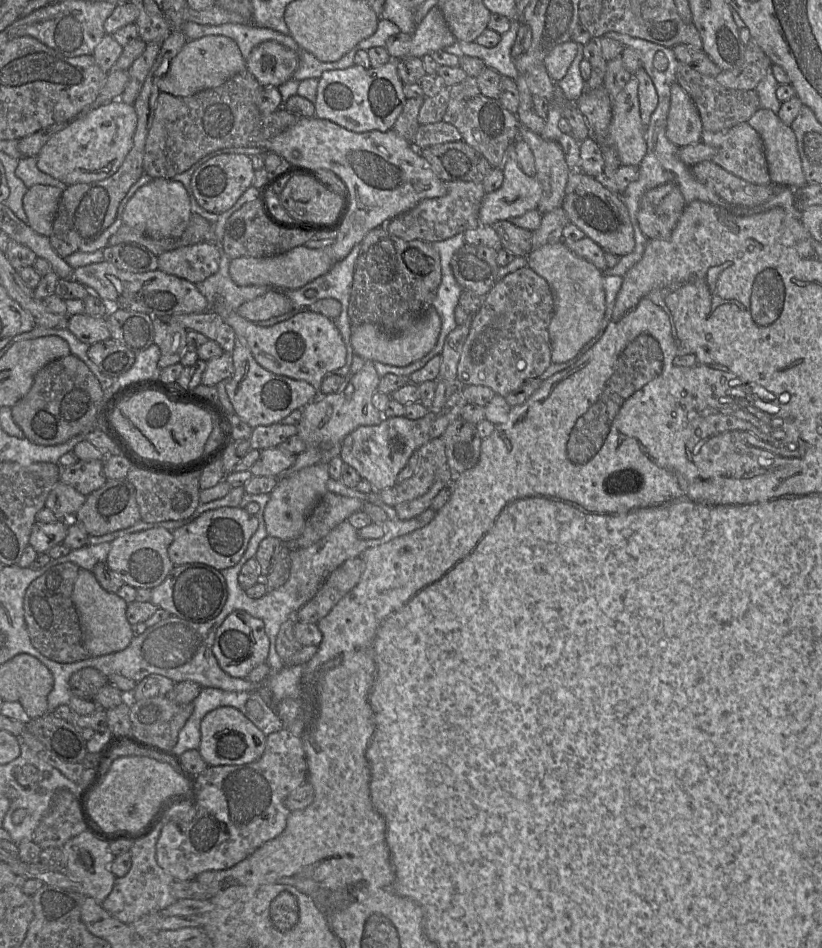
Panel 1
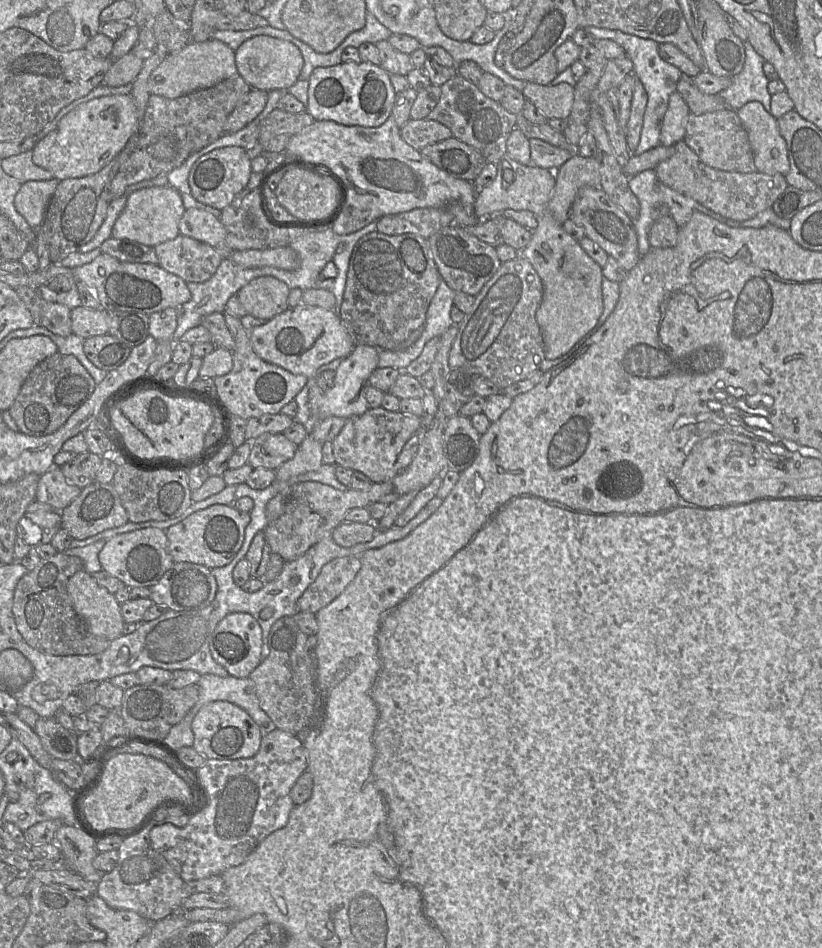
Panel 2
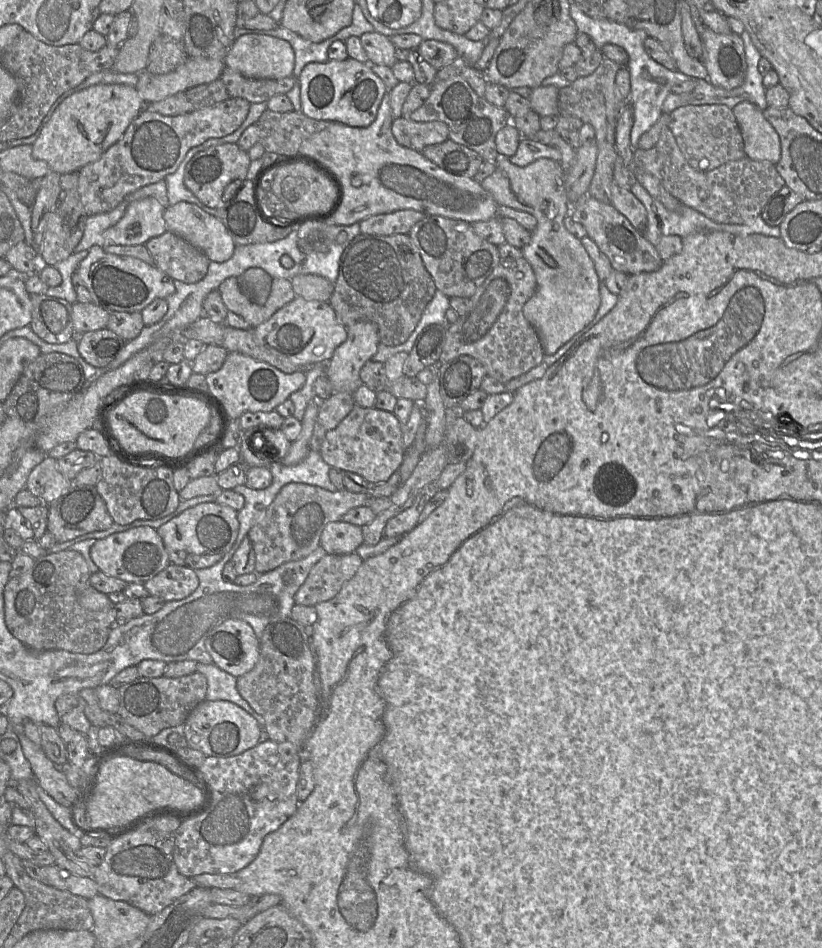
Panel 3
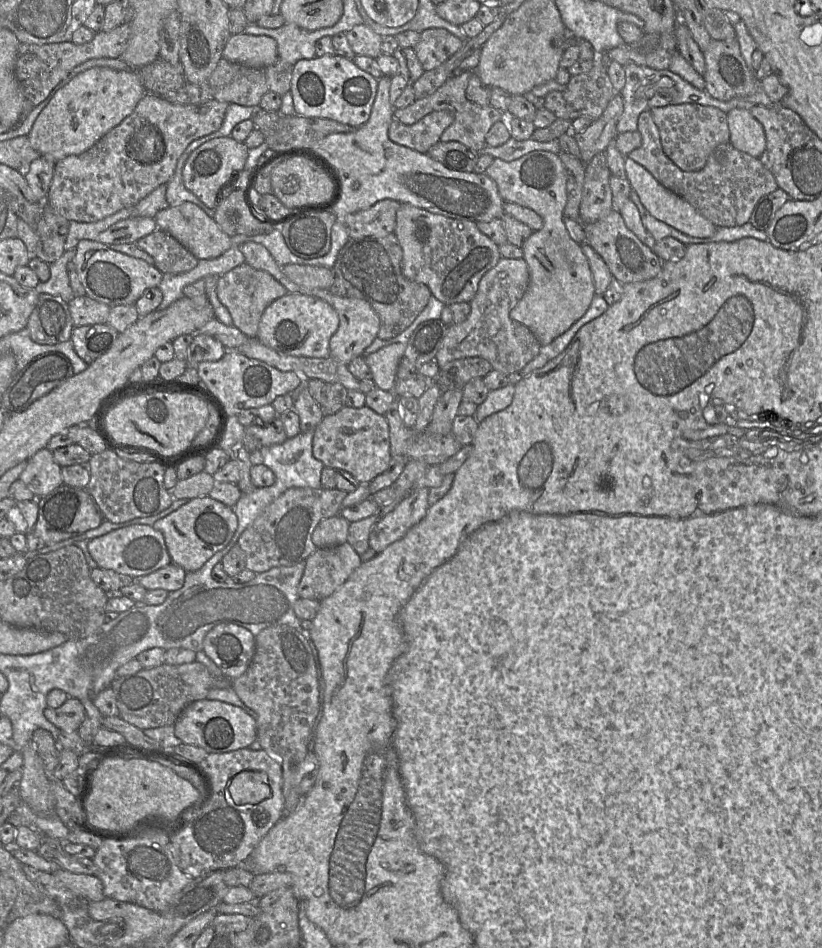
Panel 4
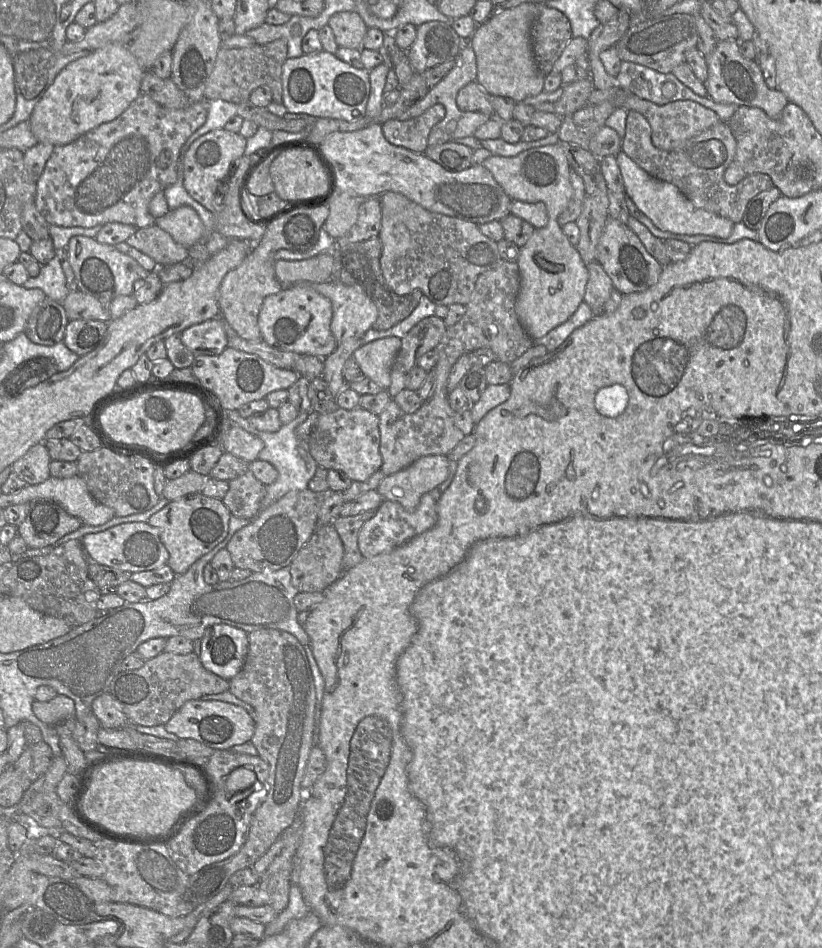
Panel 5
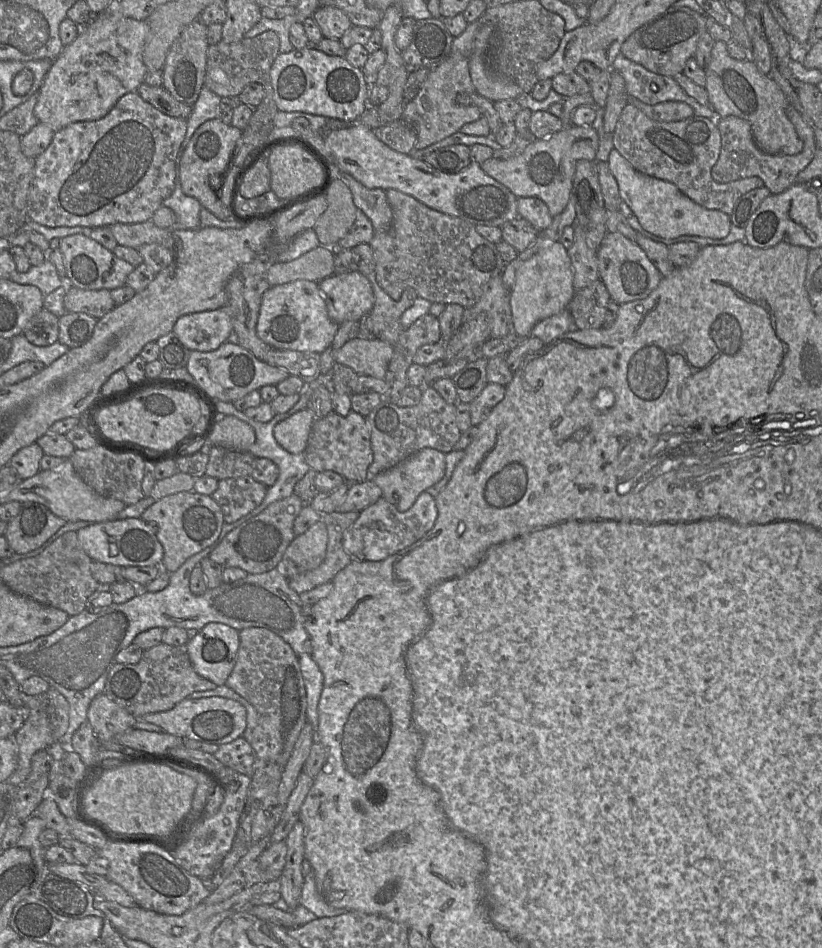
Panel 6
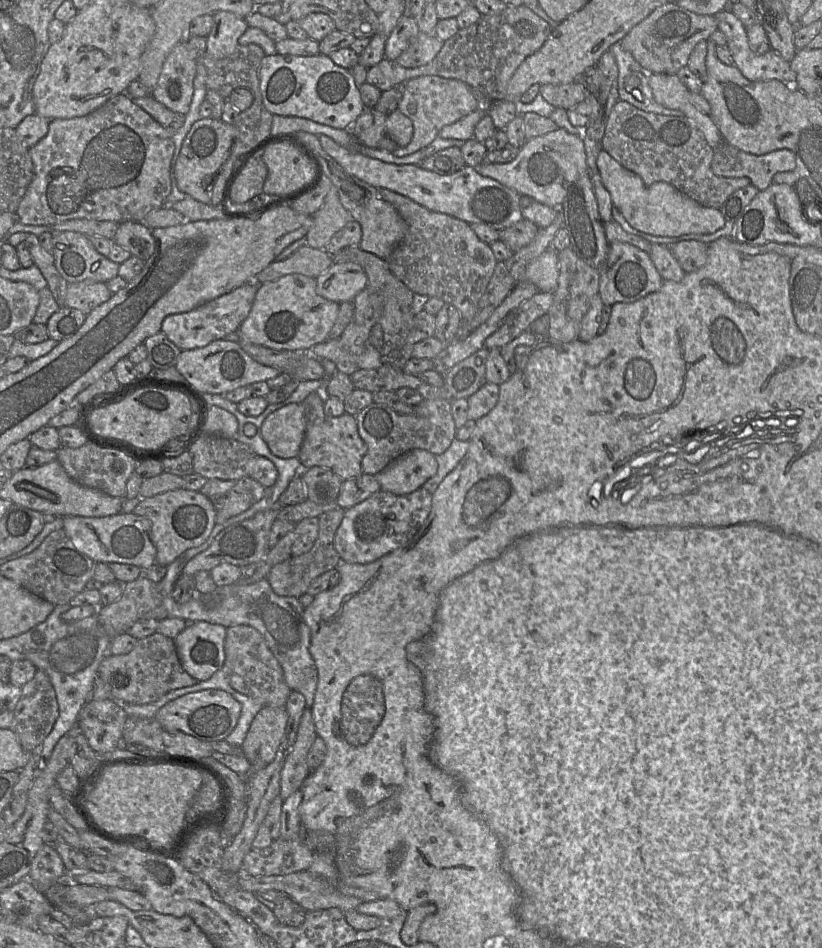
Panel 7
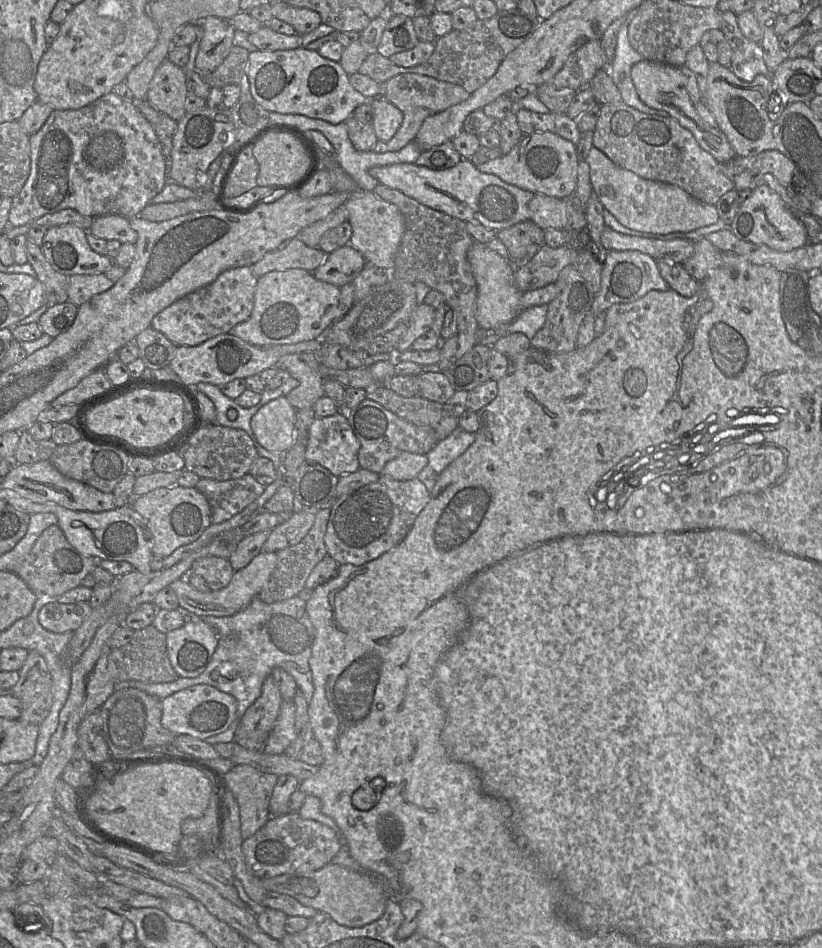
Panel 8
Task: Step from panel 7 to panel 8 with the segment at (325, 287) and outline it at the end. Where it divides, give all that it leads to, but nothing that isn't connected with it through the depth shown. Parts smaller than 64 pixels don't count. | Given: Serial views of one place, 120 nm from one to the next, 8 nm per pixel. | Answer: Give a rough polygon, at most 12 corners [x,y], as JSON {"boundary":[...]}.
{"boundary":[[347,244],[329,253],[313,271],[318,280],[341,287],[365,264]]}

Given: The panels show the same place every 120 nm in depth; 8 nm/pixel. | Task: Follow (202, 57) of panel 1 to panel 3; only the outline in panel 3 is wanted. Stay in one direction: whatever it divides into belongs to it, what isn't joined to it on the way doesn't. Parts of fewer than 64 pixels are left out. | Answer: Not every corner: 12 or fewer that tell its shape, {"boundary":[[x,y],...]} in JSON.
{"boundary":[[188,58],[166,74],[139,73],[154,103],[219,79],[221,59]]}

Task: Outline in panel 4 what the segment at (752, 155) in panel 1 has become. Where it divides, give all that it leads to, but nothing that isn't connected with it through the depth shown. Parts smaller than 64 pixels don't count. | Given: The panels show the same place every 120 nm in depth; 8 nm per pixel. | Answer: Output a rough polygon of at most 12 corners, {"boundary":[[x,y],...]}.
{"boundary":[[682,103],[652,107],[663,151],[701,170],[730,142],[727,113]]}

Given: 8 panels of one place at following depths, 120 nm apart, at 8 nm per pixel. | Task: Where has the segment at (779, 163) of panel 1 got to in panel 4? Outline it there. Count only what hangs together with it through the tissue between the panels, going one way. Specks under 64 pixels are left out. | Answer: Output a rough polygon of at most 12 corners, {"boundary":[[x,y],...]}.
{"boundary":[[750,110],[727,113],[730,143],[759,158],[763,125]]}

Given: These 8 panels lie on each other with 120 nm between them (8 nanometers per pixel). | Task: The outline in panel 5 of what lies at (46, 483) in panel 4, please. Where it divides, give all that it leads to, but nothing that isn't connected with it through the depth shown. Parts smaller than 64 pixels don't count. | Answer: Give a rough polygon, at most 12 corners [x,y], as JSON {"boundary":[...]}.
{"boundary":[[44,442],[31,447],[11,467],[27,485],[51,476]]}

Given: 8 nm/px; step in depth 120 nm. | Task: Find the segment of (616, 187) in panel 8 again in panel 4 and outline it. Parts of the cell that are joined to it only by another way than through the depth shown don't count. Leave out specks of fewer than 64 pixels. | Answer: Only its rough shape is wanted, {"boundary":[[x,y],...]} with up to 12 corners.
{"boundary":[[628,156],[631,188],[653,217],[692,237],[716,225]]}

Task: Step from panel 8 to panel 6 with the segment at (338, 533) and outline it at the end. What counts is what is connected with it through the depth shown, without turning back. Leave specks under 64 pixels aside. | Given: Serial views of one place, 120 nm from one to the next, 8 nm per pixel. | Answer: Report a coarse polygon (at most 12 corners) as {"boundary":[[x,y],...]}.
{"boundary":[[422,492],[407,511],[384,497],[343,533],[355,560],[381,561],[426,535],[437,519]]}

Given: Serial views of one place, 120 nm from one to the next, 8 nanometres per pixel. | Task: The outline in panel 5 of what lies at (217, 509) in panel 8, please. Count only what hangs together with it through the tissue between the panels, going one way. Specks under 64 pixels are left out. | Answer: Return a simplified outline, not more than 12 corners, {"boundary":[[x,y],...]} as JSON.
{"boundary":[[248,470],[228,481],[230,514],[254,518],[266,486]]}

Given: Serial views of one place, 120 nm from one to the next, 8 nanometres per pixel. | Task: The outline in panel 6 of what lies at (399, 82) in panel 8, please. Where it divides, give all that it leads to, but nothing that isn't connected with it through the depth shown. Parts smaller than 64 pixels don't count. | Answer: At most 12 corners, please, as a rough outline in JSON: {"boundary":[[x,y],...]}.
{"boundary":[[469,58],[431,68],[401,119],[424,149],[482,117],[456,102],[476,92]]}

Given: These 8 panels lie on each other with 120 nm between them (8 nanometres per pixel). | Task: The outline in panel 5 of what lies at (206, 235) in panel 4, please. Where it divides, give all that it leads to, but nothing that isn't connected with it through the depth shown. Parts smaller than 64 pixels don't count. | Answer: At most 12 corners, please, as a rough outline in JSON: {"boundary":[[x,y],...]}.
{"boundary":[[190,206],[155,219],[180,245],[191,248],[206,236]]}

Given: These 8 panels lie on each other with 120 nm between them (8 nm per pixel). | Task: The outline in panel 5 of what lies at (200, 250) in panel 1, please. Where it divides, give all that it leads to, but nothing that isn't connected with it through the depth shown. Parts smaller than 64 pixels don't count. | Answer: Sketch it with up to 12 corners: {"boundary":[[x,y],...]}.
{"boundary":[[156,224],[137,228],[125,242],[158,265],[187,261],[189,248]]}

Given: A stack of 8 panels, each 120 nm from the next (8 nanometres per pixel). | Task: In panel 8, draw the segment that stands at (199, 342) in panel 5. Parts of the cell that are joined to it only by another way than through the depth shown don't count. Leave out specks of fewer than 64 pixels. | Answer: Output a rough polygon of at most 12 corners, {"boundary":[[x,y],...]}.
{"boundary":[[228,269],[153,317],[177,346],[230,333],[252,313],[257,278]]}

